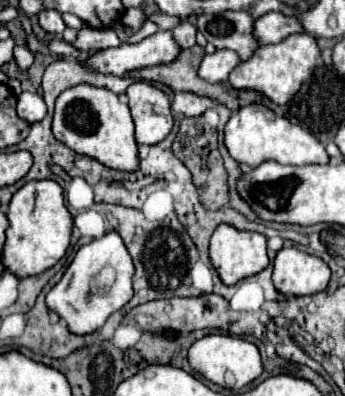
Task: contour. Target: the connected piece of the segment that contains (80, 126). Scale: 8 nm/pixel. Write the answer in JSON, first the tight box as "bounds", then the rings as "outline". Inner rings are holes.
{"bounds":[53,85,139,171],"outline":[[[77,85],[63,91],[55,101],[53,135],[69,149],[77,151],[79,155],[87,155],[103,163],[105,167],[111,167],[117,171],[139,169],[135,127],[133,127],[129,107],[119,95],[111,93],[105,87]]]}

